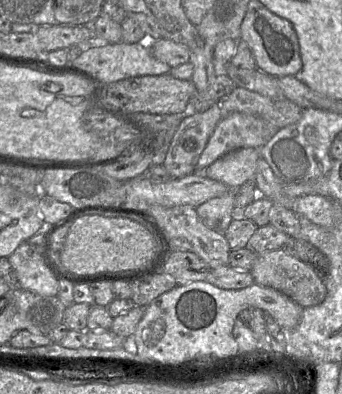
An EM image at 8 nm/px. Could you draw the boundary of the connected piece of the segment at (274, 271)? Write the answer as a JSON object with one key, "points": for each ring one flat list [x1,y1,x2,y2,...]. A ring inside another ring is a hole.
{"points":[[285,249,255,253,255,261,251,269,254,283,271,287,296,302,302,308,318,305,326,297,326,287,315,269,289,254]]}

